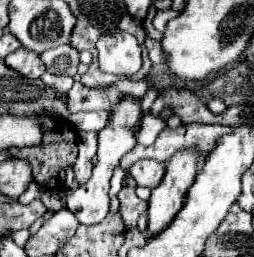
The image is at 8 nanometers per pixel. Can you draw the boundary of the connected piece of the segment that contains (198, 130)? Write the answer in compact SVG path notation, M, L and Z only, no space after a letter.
M188 123L180 125L176 129L164 127L154 145L144 147L136 145L122 161L120 167L128 171L136 161L140 159L156 159L156 161L168 161L176 151L186 149L186 147L200 147L206 149L206 153L214 147L214 141L228 133L230 127L224 125L206 125L206 123Z

